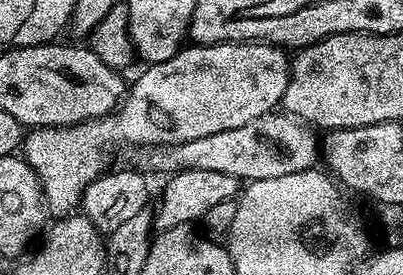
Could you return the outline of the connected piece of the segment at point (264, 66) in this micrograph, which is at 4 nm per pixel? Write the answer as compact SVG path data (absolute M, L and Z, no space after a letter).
M190 44L167 62L147 65L134 86L132 82L120 108L114 113L71 126L39 126L31 129L25 135L20 150L38 178L45 209L54 216L73 215L79 209L88 186L111 169L110 153L113 150L122 150L125 146L149 148L184 144L188 140L200 140L200 136L212 136L216 132L228 132L228 128L240 128L240 124L248 124L271 113L281 103L286 86L290 83L292 62L289 57L286 59L286 54L285 49L273 44Z

